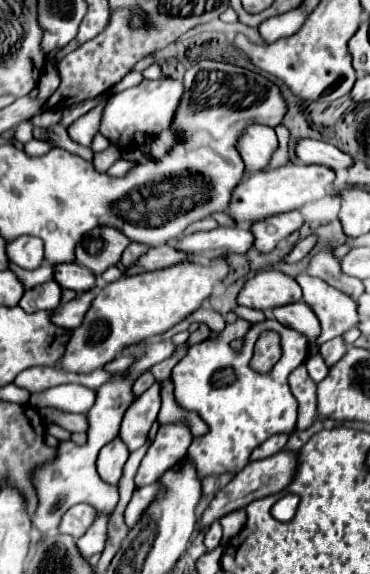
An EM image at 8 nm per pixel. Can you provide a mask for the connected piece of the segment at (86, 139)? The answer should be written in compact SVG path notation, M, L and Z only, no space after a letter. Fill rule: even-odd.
M107 98L95 106L93 110L89 110L85 116L77 118L75 124L69 126L69 136L73 140L77 140L79 144L83 146L91 146L95 134L99 134L99 128L101 128L101 114L103 114L103 108L107 106Z

